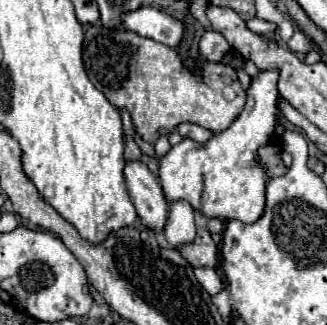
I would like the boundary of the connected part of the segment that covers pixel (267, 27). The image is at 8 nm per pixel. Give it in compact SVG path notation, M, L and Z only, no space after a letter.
M252 19L252 21L248 21L248 27L250 27L252 31L256 31L256 33L272 33L272 31L278 29L276 23L262 21L262 19Z

